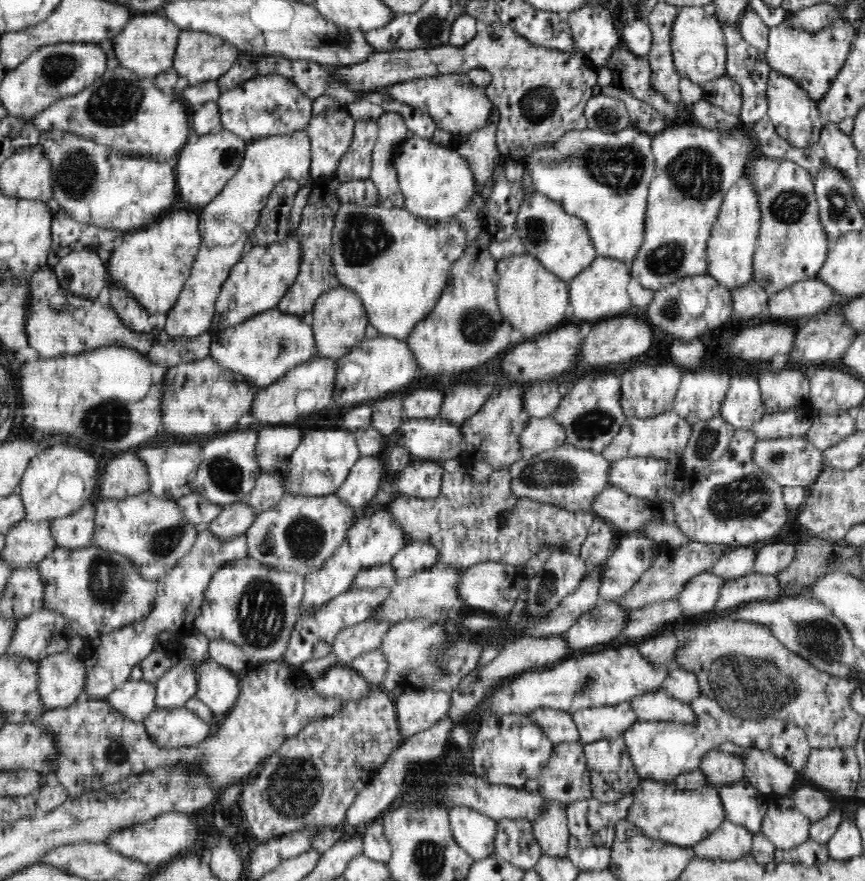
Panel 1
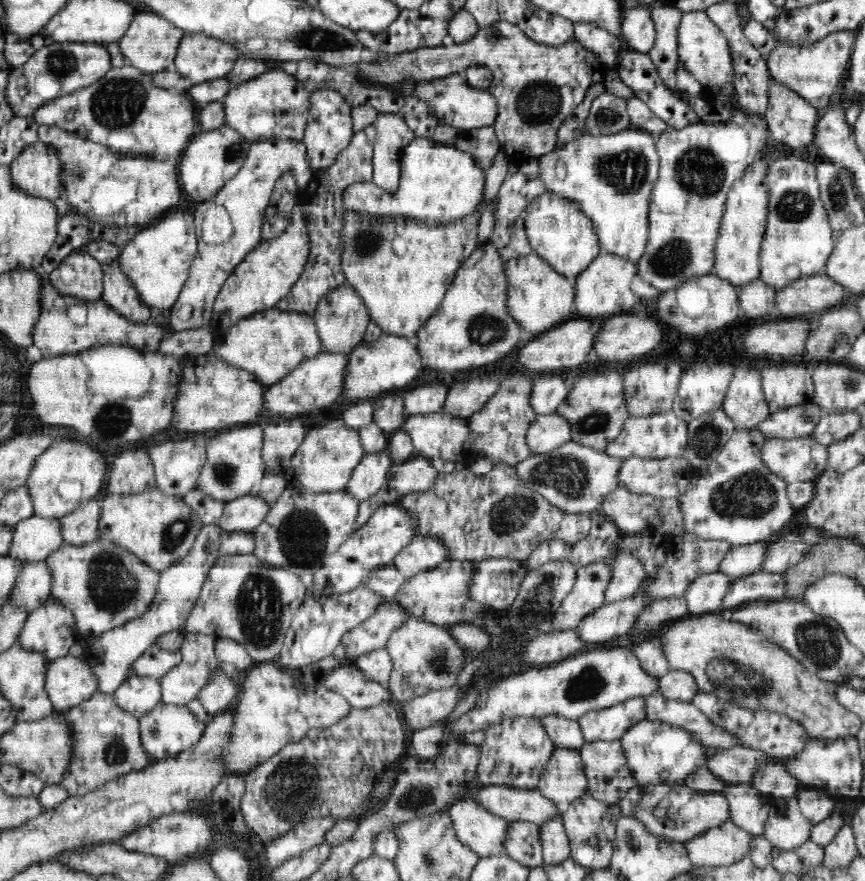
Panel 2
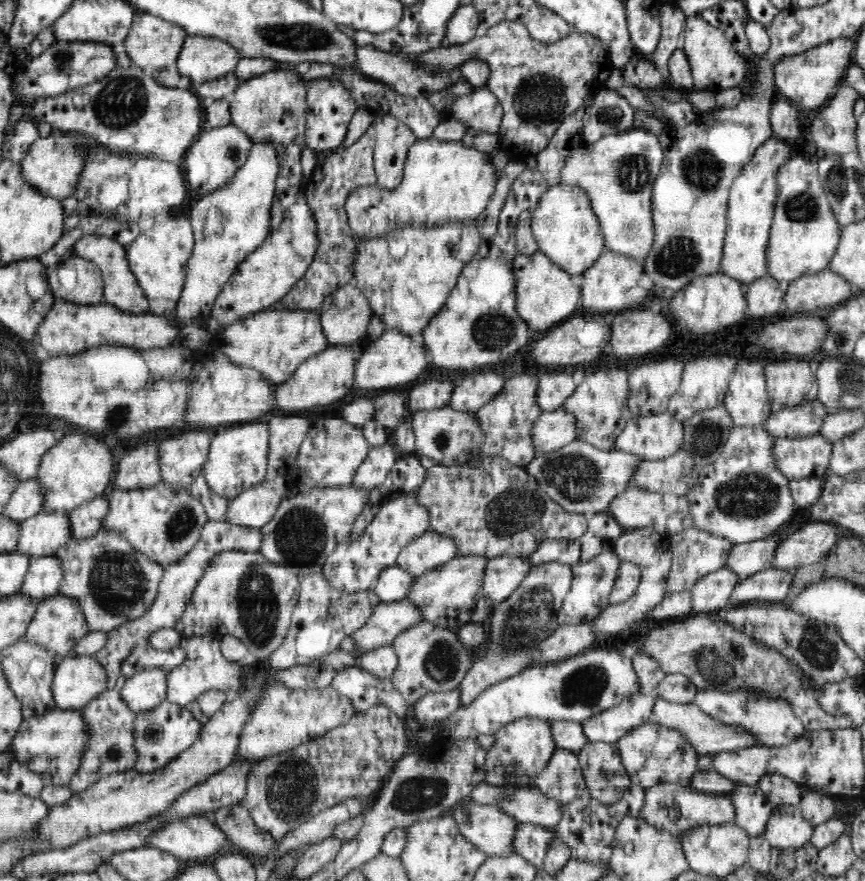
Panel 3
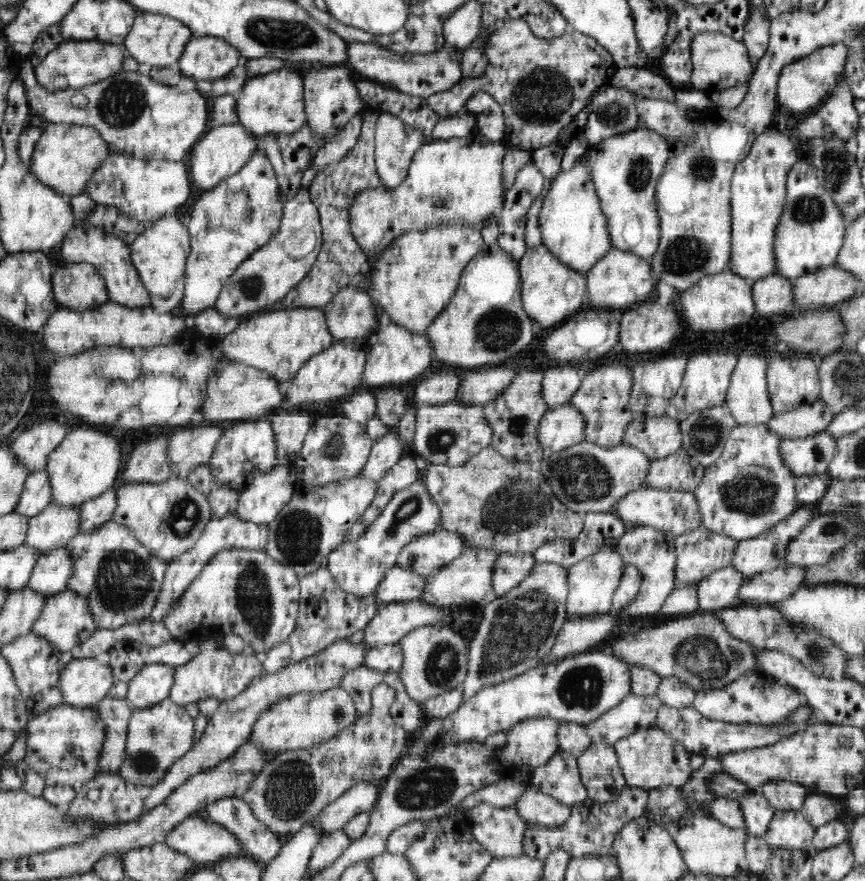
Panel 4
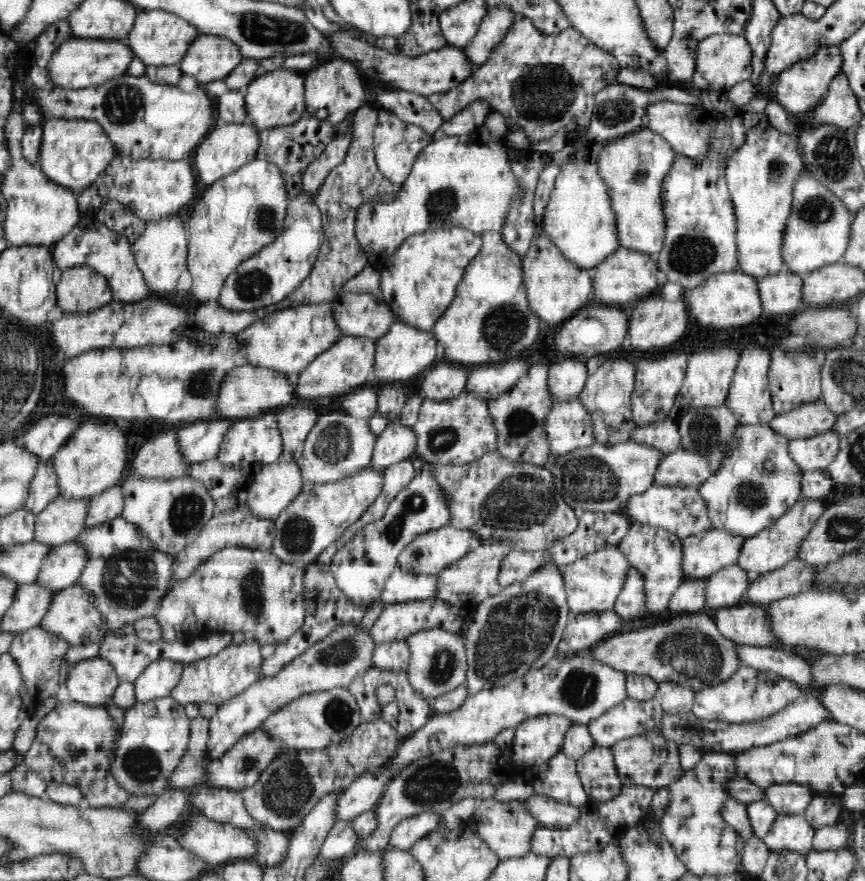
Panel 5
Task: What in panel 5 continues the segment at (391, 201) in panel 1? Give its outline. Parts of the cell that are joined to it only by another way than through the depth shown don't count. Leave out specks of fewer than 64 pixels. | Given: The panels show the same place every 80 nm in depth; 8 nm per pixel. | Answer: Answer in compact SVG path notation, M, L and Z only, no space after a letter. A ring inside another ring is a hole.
M379 110L377 124L374 132L375 159L381 175L388 182L402 185L410 175L416 158L426 145L431 144L433 137L418 126L404 122L397 114Z

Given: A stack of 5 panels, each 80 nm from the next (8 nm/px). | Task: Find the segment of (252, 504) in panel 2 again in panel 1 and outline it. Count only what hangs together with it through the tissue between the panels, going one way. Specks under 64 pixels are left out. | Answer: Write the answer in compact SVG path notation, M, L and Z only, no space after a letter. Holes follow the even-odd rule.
M247 500L223 506L220 514L208 524L209 534L220 540L228 540L234 536L244 535L256 520L256 509Z

